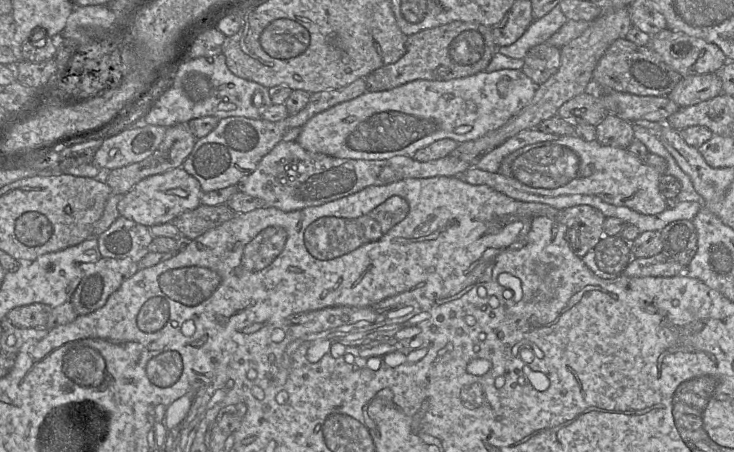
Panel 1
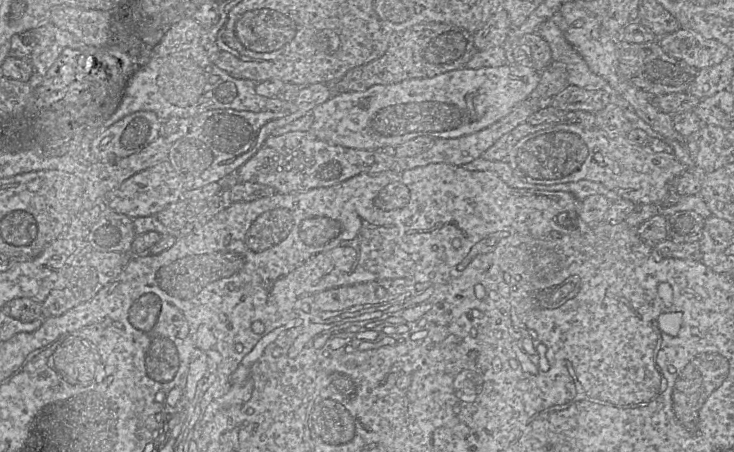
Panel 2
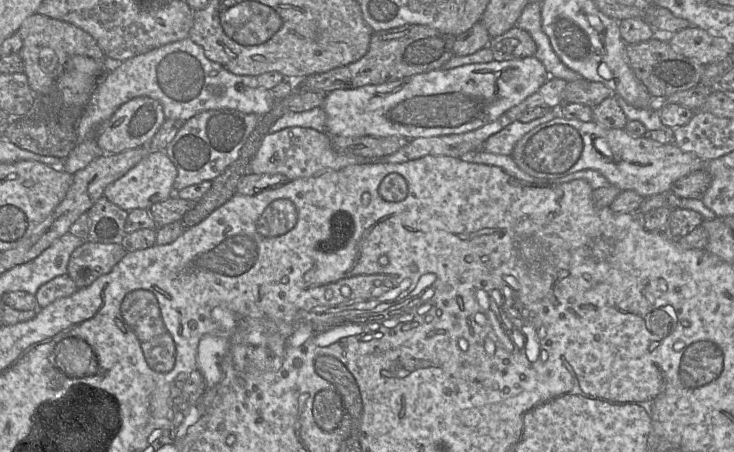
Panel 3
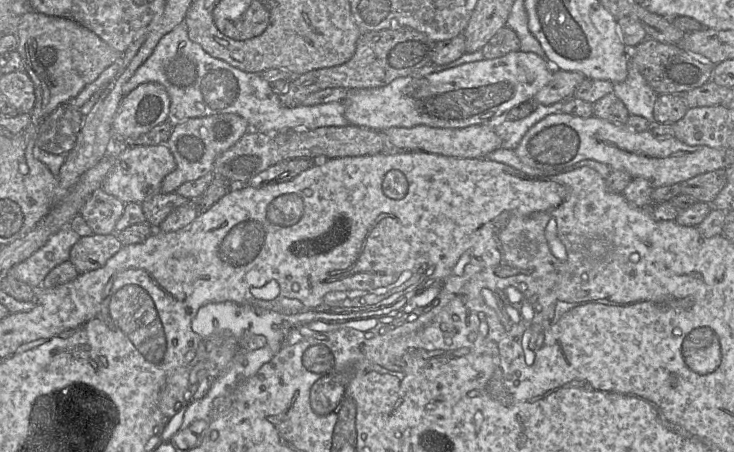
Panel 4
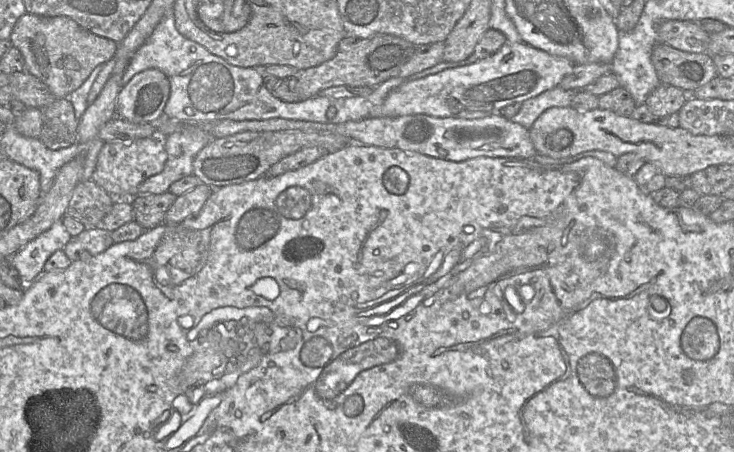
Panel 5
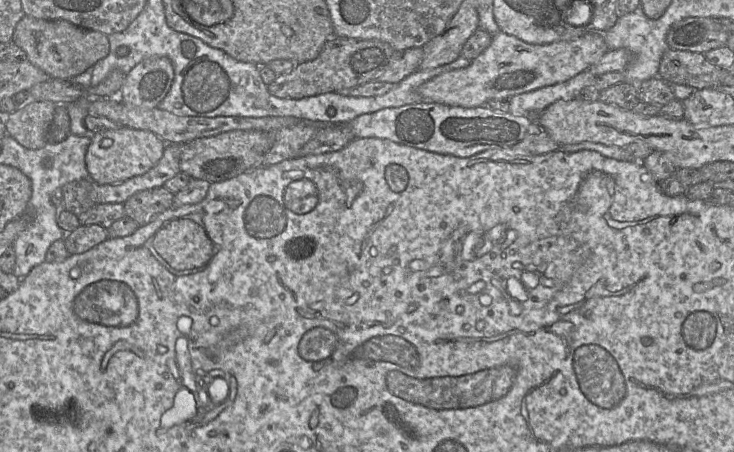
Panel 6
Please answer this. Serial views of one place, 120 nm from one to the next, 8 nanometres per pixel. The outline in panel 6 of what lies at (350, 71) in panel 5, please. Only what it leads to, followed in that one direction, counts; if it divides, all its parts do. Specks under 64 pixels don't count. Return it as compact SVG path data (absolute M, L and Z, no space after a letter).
M333 36L325 43L320 54L314 60L296 64L290 72L277 75L274 81L267 85L267 89L273 96L285 99L301 99L351 89L375 81L385 70L394 53L395 50L389 44L379 40L362 40Z

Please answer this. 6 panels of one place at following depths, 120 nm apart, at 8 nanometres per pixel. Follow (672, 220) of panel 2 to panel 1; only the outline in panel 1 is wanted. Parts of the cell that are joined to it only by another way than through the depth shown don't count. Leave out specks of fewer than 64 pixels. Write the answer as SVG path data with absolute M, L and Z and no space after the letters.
M677 220L661 231L663 252L675 262L687 267L697 251L697 231L692 220Z

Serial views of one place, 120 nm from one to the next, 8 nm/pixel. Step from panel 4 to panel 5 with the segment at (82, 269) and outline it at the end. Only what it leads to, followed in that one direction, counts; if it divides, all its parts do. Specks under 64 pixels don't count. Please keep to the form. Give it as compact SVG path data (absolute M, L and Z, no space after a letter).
M85 228L72 236L64 246L65 255L72 261L88 260L113 245L111 232L100 228Z

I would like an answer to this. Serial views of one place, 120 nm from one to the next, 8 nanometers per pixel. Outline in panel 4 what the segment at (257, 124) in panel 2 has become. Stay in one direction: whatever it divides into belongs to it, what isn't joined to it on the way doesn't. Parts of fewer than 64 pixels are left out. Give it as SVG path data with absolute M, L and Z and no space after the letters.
M230 113L190 118L174 124L166 145L175 160L175 169L161 183L162 193L172 193L185 182L212 175L216 157L235 144L250 130L247 121Z

